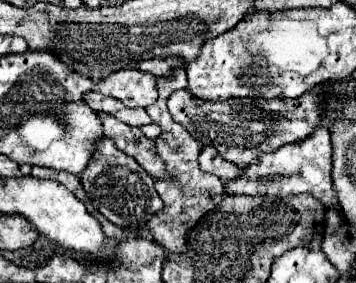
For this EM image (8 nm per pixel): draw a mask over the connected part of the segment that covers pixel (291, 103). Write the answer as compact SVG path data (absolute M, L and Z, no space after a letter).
M314 87L300 99L258 99L256 103L252 103L252 99L228 99L220 103L208 103L192 97L188 89L180 89L178 93L172 93L172 99L168 99L168 109L172 119L184 125L184 129L196 141L200 141L202 145L214 145L226 161L244 167L258 163L258 157L262 153L276 151L284 143L306 139L308 133L312 133L314 127L320 125L320 103L320 87Z

